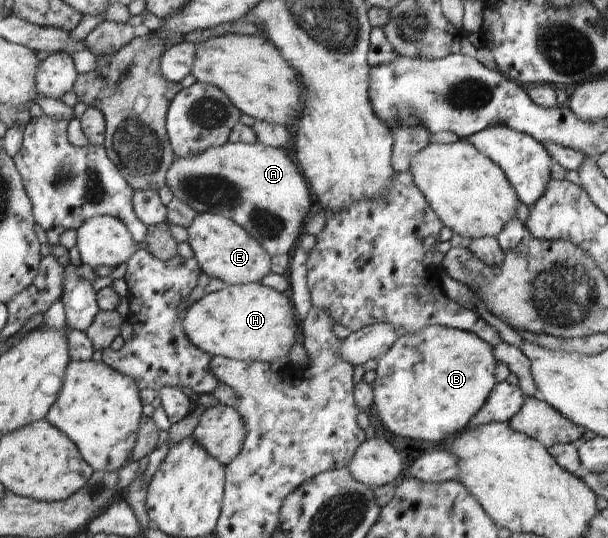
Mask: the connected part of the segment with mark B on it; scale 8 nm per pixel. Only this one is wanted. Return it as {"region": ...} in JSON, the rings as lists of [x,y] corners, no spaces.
{"region":[[[432,325],[416,334],[405,334],[377,362],[376,378],[371,384],[373,407],[390,432],[413,441],[440,444],[448,436],[466,429],[497,387],[497,358],[493,347],[476,333],[462,329]]]}

